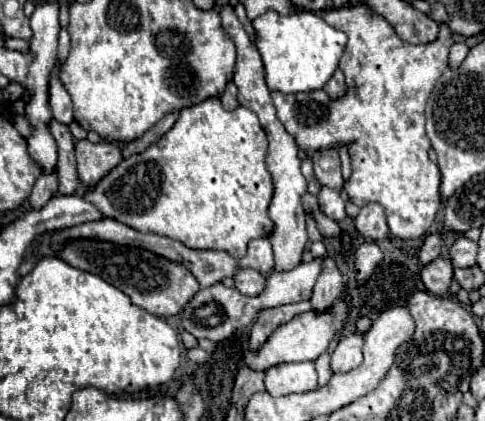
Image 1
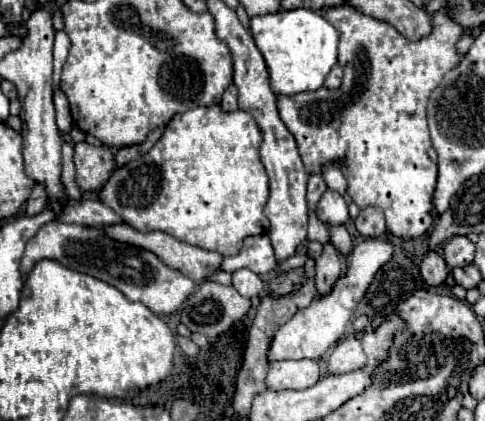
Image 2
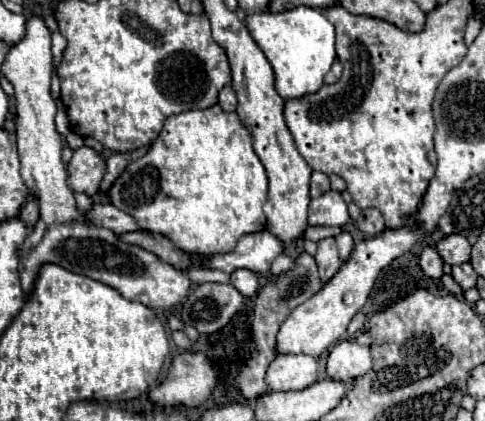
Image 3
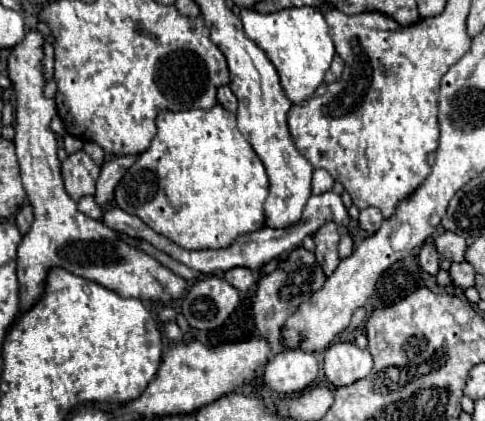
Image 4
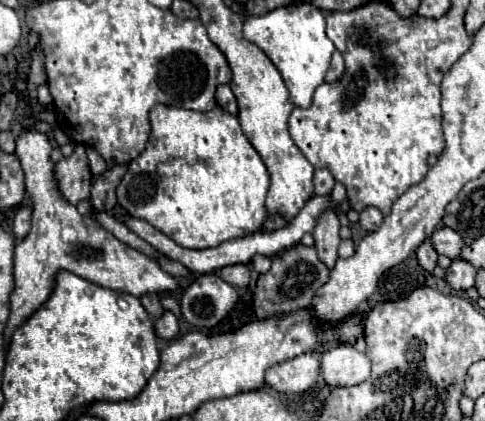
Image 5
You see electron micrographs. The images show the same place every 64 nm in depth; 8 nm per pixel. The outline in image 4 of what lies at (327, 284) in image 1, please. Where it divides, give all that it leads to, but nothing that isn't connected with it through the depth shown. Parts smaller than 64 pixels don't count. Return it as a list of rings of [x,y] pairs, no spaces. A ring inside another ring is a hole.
[[[324,224],[316,234],[314,234],[314,242],[316,242],[316,260],[324,270],[324,276],[330,276],[336,266],[340,264],[338,258],[338,240],[340,234],[336,232],[336,224]]]

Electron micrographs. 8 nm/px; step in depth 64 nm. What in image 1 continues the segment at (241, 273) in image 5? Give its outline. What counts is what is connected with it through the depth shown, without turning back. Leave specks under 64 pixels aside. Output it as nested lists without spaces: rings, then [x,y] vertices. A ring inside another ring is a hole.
[[[244,268],[240,270],[236,276],[234,276],[234,282],[236,282],[236,288],[244,294],[244,296],[258,296],[260,292],[264,292],[266,288],[266,278],[252,270],[252,268]]]

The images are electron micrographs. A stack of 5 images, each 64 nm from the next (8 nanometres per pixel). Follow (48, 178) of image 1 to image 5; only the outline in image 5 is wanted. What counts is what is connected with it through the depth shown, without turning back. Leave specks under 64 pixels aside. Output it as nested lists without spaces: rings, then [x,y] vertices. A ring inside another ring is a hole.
[[[20,208],[16,212],[12,230],[14,230],[14,234],[16,234],[18,240],[22,240],[28,234],[28,230],[30,230],[30,216],[32,216],[32,208]]]

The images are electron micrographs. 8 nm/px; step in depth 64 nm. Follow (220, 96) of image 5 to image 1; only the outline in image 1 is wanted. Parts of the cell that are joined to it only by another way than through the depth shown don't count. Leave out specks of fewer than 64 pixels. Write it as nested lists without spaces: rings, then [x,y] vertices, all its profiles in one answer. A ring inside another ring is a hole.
[[[228,82],[228,84],[226,84],[226,90],[224,90],[224,92],[222,92],[222,96],[220,96],[220,100],[222,100],[222,106],[224,106],[226,110],[234,110],[234,108],[238,106],[236,94],[238,94],[238,90],[236,90],[236,84],[234,84],[234,82]]]

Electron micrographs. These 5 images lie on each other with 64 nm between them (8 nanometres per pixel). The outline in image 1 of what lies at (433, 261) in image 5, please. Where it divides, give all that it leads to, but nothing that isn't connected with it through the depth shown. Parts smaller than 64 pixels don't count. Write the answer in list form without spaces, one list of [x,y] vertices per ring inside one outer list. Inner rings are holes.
[[[436,258],[434,262],[430,262],[428,266],[422,268],[420,276],[422,276],[422,282],[430,294],[444,296],[444,294],[448,294],[450,282],[454,280],[452,262],[448,258]]]

